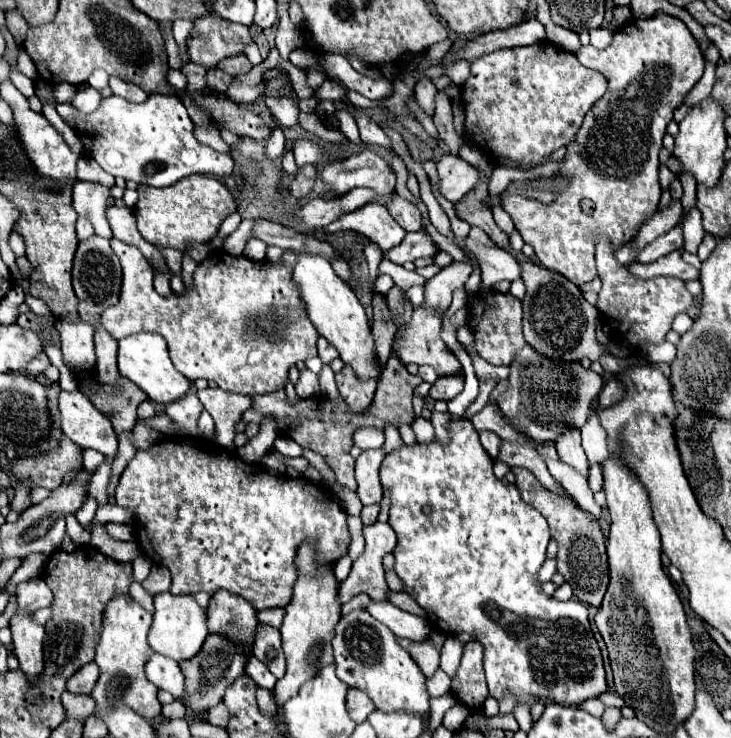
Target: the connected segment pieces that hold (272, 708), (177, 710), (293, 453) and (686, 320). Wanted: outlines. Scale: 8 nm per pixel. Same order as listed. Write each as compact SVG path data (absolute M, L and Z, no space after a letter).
M259 688L259 694L255 694L255 696L257 696L257 702L259 702L259 710L263 710L265 714L277 714L279 712L279 708L273 702L273 696L271 696L269 690Z
M175 700L175 702L163 705L161 713L165 718L185 718L185 706L183 702Z
M278 436L274 442L276 450L284 456L299 457L302 456L303 449L291 438Z
M683 312L683 314L677 314L677 316L675 316L673 330L675 330L677 334L685 334L685 332L691 328L691 324L693 324L693 320Z

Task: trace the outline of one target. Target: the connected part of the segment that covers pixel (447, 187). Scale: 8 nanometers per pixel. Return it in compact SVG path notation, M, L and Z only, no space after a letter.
M445 154L437 162L437 176L441 196L453 204L459 202L479 182L479 172L459 156L451 154Z

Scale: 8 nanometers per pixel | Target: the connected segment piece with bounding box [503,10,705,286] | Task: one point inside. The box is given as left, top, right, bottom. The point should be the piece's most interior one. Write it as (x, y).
(651, 64)

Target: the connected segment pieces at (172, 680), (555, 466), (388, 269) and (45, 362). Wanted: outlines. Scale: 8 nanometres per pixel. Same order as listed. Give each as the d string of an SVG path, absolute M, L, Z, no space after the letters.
M151 654L151 658L147 660L145 674L147 674L147 680L153 682L159 690L167 690L175 698L183 696L185 678L183 678L183 672L175 660L159 656L159 654Z
M545 460L545 462L547 462L547 468L549 468L551 476L567 490L567 494L571 494L575 498L575 502L583 510L587 510L589 514L593 514L595 518L599 518L601 516L601 506L595 502L587 478L583 474L575 472L565 462L559 462L559 460Z
M387 260L381 262L379 270L381 270L381 274L389 274L395 280L395 286L401 290L407 290L411 286L423 286L425 288L425 284L427 284L427 280L423 276L419 276L417 272L407 272L405 268L401 268L393 262L387 262Z
M39 354L39 358L35 358L35 360L33 360L33 362L27 366L27 372L37 376L37 374L41 374L41 372L43 372L43 370L45 370L49 364L51 364L51 362L49 362L49 358L47 358L45 354Z

